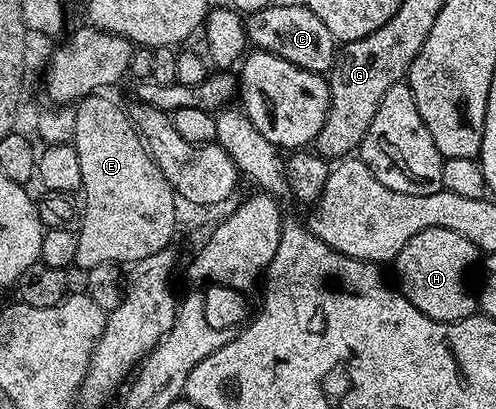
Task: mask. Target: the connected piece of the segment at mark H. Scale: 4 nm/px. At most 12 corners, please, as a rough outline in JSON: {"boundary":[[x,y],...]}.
{"boundary":[[419,231],[395,262],[400,293],[436,321],[475,313],[465,272],[479,250]]}

